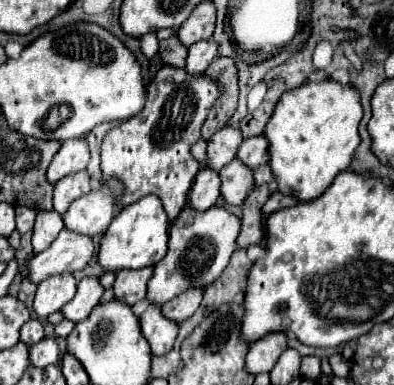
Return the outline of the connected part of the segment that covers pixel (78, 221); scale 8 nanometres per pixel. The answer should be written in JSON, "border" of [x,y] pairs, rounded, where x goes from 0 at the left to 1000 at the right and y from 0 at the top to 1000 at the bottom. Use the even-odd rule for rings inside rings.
{"border":[[[282,462],[282,473],[251,473],[226,504],[180,525],[170,556],[160,561],[165,592],[221,613],[266,603],[297,561],[302,504],[312,504],[312,483],[302,483],[292,462]]]}

